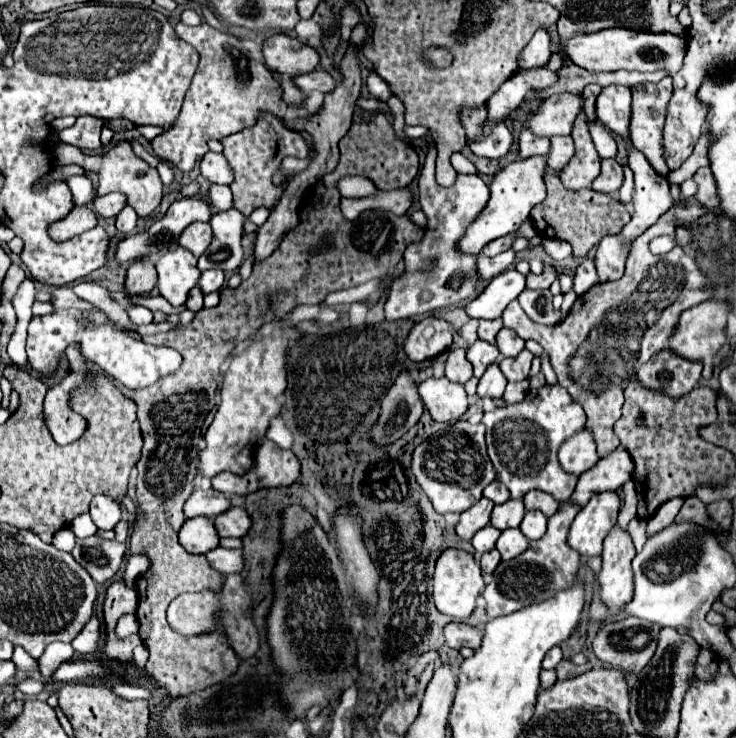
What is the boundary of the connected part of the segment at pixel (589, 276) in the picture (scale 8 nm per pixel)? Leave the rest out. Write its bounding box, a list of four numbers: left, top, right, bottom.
[574,257,598,295]

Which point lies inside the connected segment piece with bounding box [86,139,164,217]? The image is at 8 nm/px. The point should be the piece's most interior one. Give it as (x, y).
(121, 170)

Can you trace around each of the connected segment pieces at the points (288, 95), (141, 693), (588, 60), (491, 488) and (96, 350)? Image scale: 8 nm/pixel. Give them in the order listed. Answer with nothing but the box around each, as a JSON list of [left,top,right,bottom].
[[276,75,304,105],[114,683,152,699],[566,27,686,75],[484,481,510,505],[26,307,182,389]]

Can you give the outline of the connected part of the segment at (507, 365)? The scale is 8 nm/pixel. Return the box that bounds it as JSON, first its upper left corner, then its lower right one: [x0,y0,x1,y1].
[498,349,532,381]

